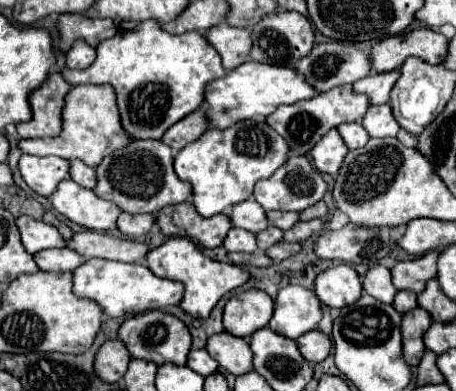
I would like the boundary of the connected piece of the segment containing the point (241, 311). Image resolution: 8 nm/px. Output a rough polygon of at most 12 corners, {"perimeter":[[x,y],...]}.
{"perimeter":[[263,290],[231,296],[229,334],[247,338],[269,324],[273,300]]}

